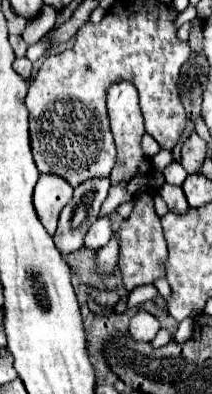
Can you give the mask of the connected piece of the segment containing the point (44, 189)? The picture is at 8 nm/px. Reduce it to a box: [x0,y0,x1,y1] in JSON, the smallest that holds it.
[33,173,73,235]

